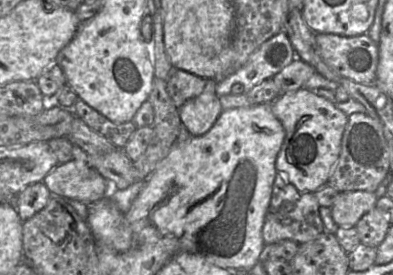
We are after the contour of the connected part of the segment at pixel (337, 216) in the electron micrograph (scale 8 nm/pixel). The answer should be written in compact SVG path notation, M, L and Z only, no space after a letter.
M339 192L331 207L332 218L339 227L354 227L365 213L376 207L377 200L375 192Z

